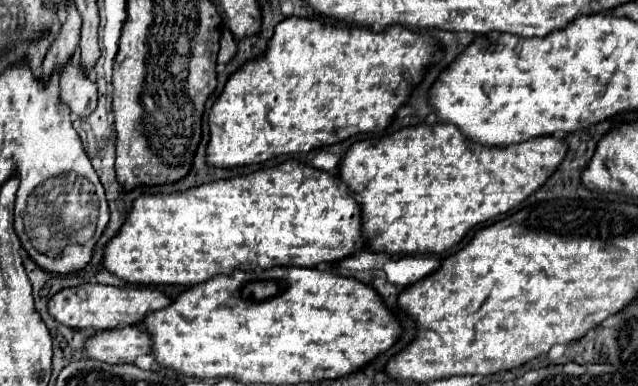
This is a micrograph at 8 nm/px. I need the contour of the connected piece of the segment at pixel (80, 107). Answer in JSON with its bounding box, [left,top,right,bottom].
[61,61,97,117]

